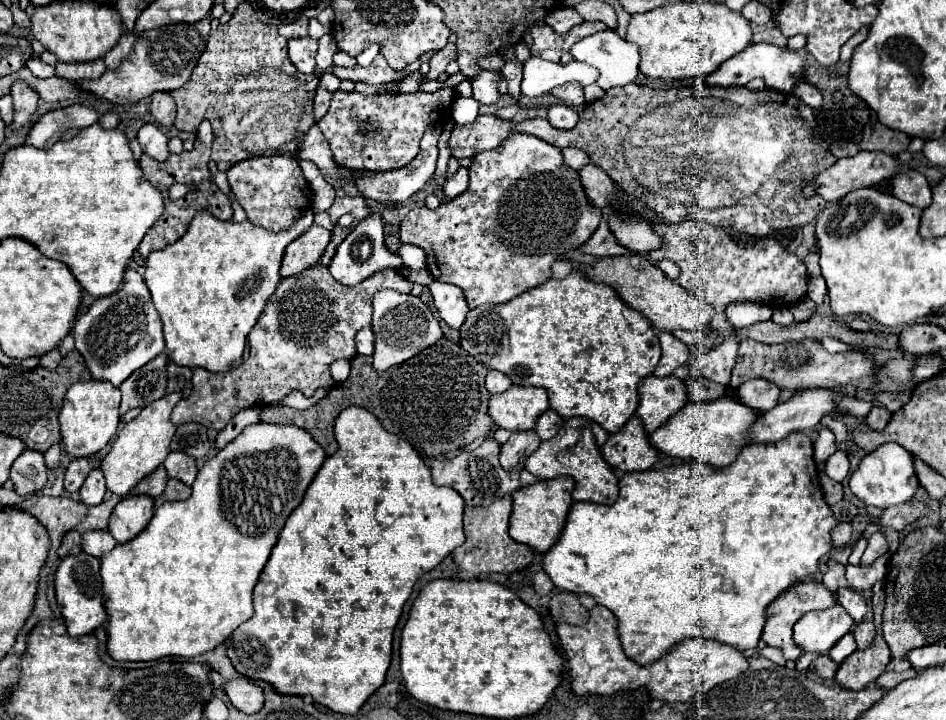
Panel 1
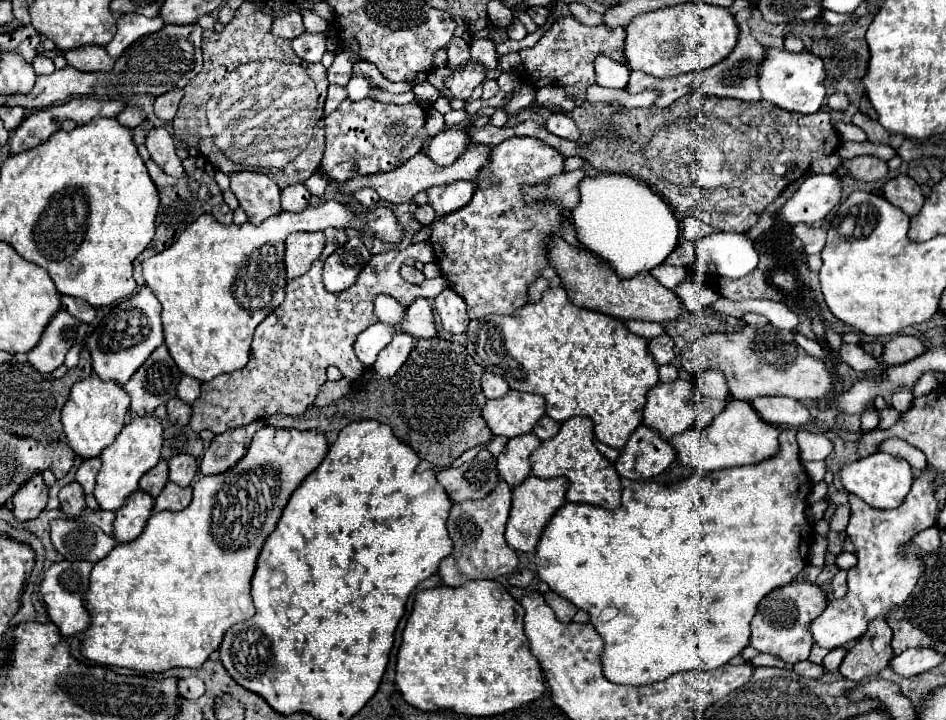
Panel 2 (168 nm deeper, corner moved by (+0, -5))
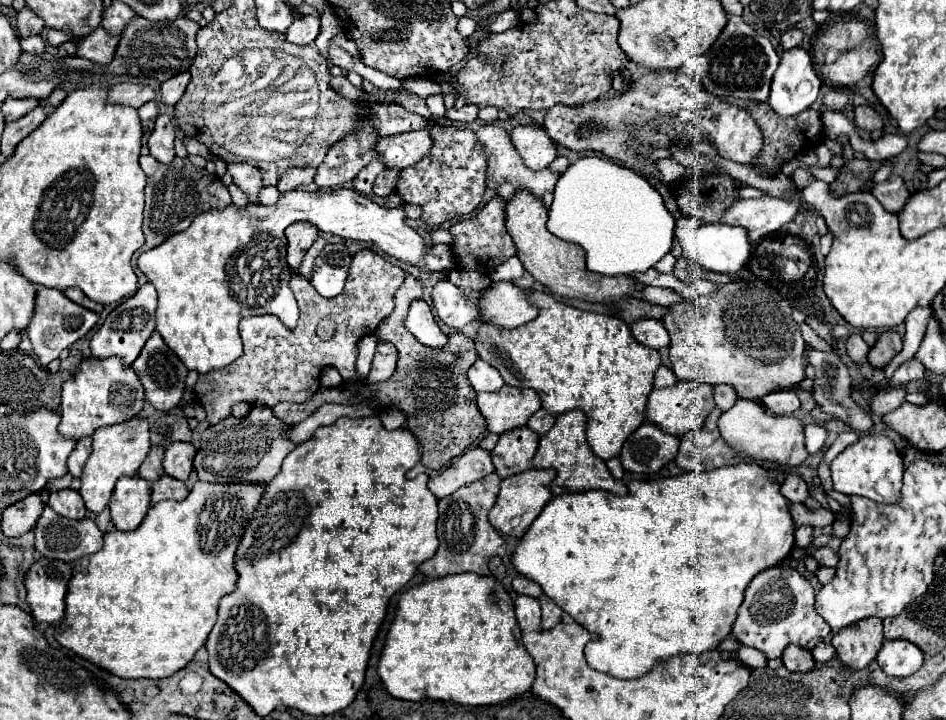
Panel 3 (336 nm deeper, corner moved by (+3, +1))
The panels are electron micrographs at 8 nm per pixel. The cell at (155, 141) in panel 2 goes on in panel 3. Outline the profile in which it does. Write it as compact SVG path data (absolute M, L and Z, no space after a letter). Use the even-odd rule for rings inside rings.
M165 114L157 116L155 128L153 128L153 132L149 136L149 142L147 142L151 156L155 156L163 164L169 164L175 158L173 140L175 140L173 120L169 116L165 116Z

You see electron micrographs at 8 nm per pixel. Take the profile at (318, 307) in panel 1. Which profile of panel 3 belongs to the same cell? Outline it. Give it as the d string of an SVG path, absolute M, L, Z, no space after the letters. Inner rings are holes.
M359 250L353 256L353 268L349 268L345 290L335 298L323 298L309 278L293 274L289 288L295 290L295 300L301 310L299 324L295 328L285 328L285 324L273 314L241 320L239 332L245 354L221 372L201 374L195 384L195 396L207 412L207 422L215 426L229 418L231 408L239 402L269 408L279 402L303 404L317 392L321 370L327 366L337 368L343 380L357 380L357 344L361 338L373 334L375 328L393 312L395 292L401 282L403 270L387 262L375 250ZM321 320L335 322L335 334L329 340L317 336L317 324Z

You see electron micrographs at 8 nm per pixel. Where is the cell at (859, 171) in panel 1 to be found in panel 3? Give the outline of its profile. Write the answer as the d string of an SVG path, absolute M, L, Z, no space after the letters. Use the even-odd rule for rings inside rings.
M797 188L791 198L763 196L755 200L737 200L723 216L721 222L731 226L743 226L749 230L749 242L757 244L767 234L779 230L783 224L795 218L805 208L803 190Z

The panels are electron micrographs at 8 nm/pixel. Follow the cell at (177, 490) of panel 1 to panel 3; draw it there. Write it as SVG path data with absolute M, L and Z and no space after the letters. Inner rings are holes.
M161 476L157 484L153 484L153 494L151 494L151 502L157 504L161 500L185 500L189 490L185 486L185 482L181 480L175 480L171 476Z

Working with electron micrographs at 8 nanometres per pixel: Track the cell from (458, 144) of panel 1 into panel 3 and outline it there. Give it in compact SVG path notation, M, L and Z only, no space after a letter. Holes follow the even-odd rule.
M429 130L387 136L381 138L377 144L381 162L389 168L399 168L399 170L417 164L421 158L429 154L431 148L433 148L433 138Z

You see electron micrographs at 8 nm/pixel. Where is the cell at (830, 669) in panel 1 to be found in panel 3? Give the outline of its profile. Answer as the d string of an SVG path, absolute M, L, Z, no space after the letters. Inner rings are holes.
M791 644L783 652L783 664L791 672L809 672L809 670L813 670L815 660L813 660L813 656L811 656L811 652L807 648Z

